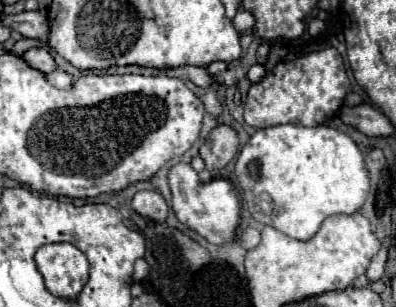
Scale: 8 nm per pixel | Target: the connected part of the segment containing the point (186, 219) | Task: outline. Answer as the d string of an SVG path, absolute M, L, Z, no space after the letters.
M178 162L168 172L168 182L172 190L172 208L182 224L196 230L200 236L204 236L212 244L232 242L238 220L240 220L240 202L238 196L228 180L210 180L208 184L198 180L198 174L190 164Z

